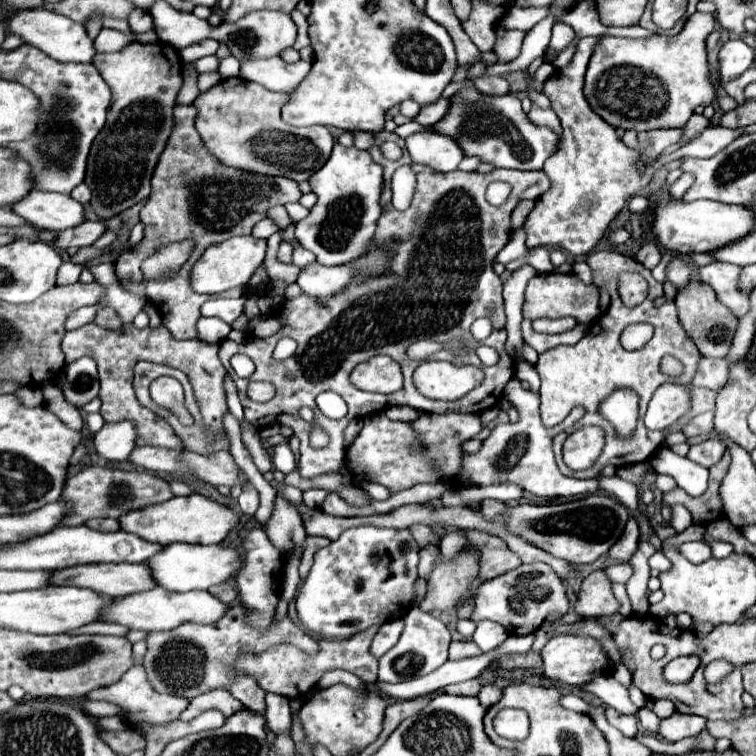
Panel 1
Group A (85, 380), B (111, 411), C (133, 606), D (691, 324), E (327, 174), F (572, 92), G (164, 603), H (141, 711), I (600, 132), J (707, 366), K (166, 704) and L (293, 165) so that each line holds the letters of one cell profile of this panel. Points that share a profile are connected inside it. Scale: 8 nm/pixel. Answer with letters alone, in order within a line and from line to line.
A
B
C G
D
E
F I
H K
J
L

